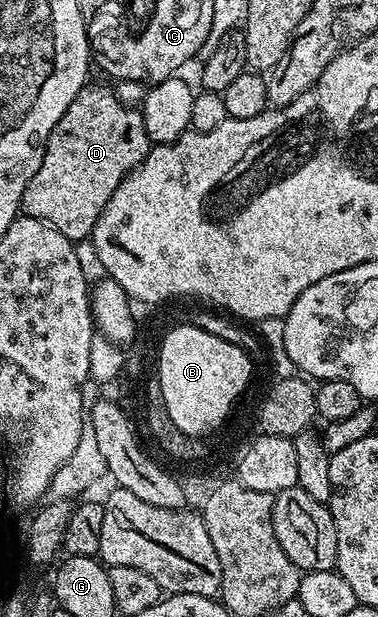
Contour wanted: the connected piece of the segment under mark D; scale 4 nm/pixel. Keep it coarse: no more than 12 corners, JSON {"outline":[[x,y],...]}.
{"outline":[[84,85],[22,210],[86,240],[153,144],[111,87]]}

